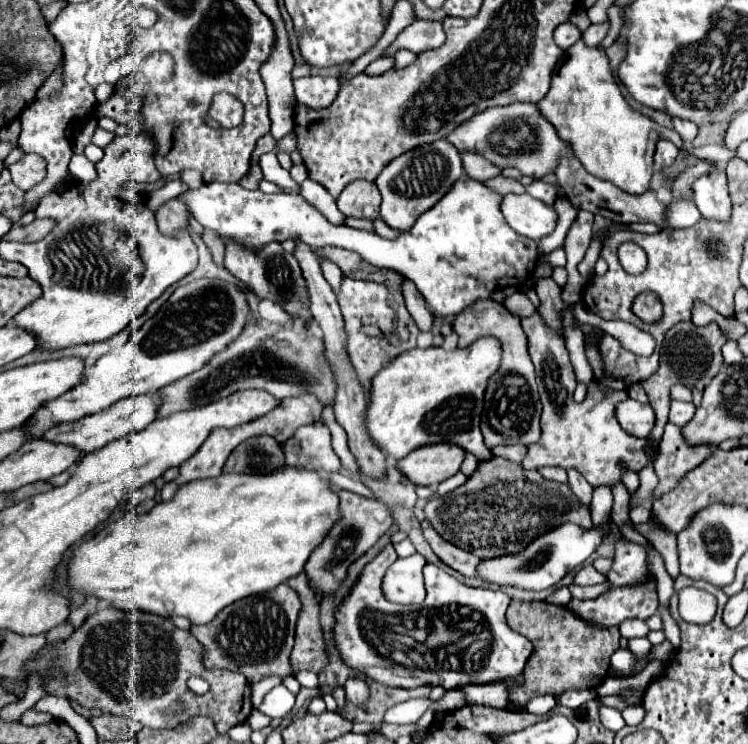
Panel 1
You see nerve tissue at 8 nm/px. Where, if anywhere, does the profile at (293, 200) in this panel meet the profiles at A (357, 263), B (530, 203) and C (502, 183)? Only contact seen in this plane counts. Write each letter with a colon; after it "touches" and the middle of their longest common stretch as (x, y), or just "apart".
A: touches (340, 247)
B: touches (511, 226)
C: touches (493, 189)

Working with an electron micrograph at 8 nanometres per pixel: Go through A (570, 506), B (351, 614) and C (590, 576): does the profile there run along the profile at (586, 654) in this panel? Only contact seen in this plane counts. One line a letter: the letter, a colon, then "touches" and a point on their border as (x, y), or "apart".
A: apart
B: touches (519, 634)
C: apart

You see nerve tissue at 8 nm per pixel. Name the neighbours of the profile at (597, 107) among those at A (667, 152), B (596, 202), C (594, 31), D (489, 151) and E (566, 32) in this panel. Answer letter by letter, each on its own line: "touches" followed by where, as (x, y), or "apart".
A: touches (656, 146)
B: touches (605, 180)
C: touches (588, 45)
D: touches (551, 126)
E: touches (572, 44)

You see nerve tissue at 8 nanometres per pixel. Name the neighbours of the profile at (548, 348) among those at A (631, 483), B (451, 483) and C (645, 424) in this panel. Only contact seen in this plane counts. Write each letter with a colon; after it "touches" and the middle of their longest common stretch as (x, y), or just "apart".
A: touches (626, 468)
B: apart
C: touches (620, 424)

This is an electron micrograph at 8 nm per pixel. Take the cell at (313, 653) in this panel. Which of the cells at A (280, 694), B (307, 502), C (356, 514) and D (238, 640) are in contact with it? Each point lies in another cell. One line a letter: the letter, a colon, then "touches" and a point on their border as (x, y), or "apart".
A: apart
B: touches (294, 576)
C: touches (308, 582)
D: touches (295, 625)

